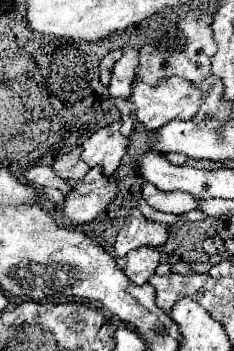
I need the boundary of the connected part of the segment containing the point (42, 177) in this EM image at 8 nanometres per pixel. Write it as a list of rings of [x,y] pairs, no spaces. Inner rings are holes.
[[[35,166],[35,168],[27,168],[23,172],[25,180],[33,186],[33,188],[59,188],[61,192],[67,192],[71,190],[71,184],[61,180],[51,168],[41,168],[41,166]]]

